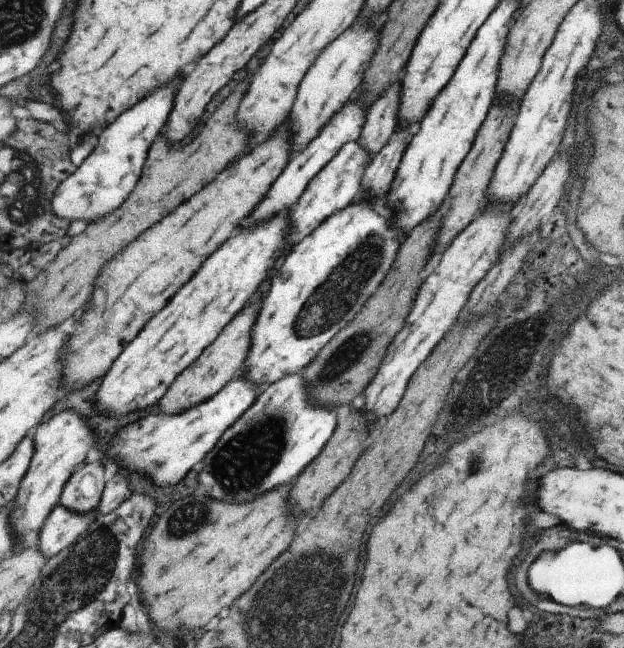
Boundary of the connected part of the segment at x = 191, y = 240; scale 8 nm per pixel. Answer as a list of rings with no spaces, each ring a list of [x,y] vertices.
[[[285,126],[279,129],[275,138],[259,146],[251,158],[245,156],[227,168],[211,186],[207,186],[207,190],[191,198],[189,204],[185,202],[179,206],[171,218],[159,222],[155,230],[147,230],[135,246],[127,246],[115,262],[107,264],[107,270],[103,270],[103,278],[99,278],[99,286],[95,288],[95,298],[91,298],[91,306],[83,314],[79,336],[67,342],[67,354],[63,354],[63,386],[69,392],[75,388],[81,390],[103,378],[123,354],[123,348],[139,336],[145,324],[169,304],[181,286],[197,274],[203,262],[217,252],[259,206],[289,164],[289,154],[293,154],[290,150],[293,131],[283,132]]]

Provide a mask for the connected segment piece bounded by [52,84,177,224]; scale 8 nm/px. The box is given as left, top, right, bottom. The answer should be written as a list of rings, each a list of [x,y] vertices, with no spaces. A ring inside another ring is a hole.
[[[177,84],[165,86],[153,96],[145,98],[133,110],[123,114],[115,124],[99,132],[99,142],[79,166],[77,172],[64,180],[52,200],[55,214],[69,222],[87,221],[89,224],[109,216],[132,195],[141,180],[155,138],[163,132],[173,110]]]

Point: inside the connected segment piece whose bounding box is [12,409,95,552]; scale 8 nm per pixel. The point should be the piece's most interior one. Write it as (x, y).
(63, 443)

